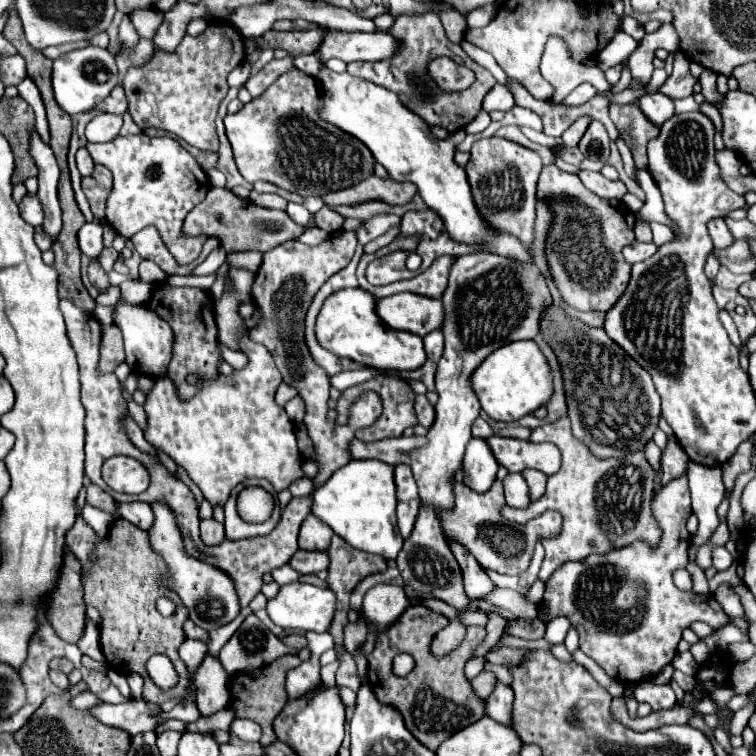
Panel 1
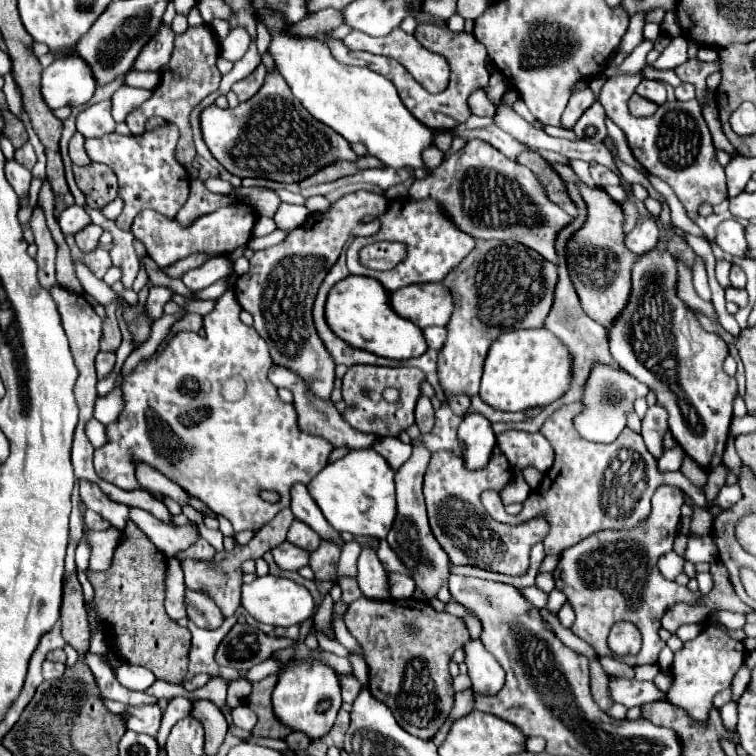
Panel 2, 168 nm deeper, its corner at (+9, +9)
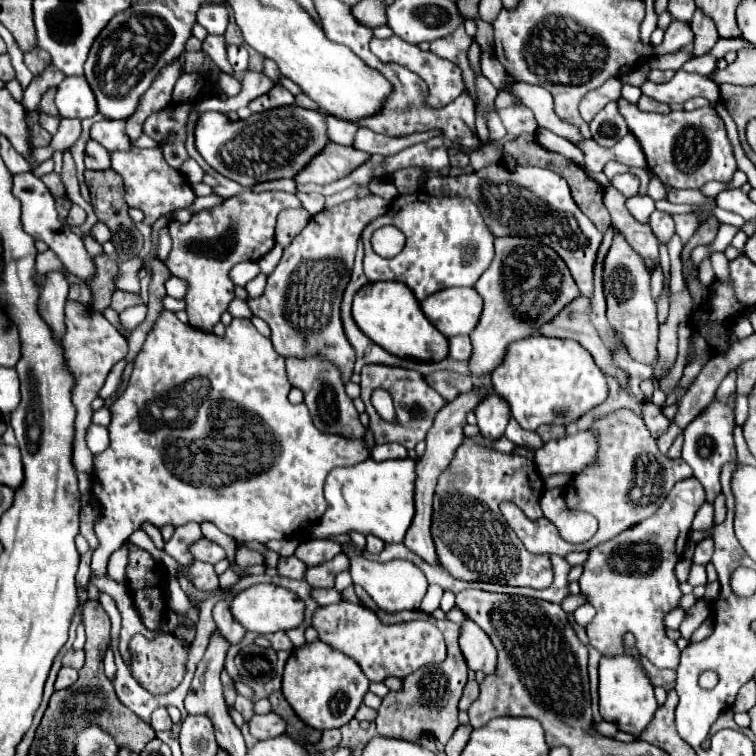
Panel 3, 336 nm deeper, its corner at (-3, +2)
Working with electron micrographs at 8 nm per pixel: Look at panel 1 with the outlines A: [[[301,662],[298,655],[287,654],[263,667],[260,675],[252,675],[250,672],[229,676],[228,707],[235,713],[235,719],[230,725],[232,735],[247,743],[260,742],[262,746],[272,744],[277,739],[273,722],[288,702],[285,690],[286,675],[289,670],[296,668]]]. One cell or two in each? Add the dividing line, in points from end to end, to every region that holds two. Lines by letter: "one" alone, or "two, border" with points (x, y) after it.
A: two, border (235, 717), (252, 719), (261, 729), (260, 741)

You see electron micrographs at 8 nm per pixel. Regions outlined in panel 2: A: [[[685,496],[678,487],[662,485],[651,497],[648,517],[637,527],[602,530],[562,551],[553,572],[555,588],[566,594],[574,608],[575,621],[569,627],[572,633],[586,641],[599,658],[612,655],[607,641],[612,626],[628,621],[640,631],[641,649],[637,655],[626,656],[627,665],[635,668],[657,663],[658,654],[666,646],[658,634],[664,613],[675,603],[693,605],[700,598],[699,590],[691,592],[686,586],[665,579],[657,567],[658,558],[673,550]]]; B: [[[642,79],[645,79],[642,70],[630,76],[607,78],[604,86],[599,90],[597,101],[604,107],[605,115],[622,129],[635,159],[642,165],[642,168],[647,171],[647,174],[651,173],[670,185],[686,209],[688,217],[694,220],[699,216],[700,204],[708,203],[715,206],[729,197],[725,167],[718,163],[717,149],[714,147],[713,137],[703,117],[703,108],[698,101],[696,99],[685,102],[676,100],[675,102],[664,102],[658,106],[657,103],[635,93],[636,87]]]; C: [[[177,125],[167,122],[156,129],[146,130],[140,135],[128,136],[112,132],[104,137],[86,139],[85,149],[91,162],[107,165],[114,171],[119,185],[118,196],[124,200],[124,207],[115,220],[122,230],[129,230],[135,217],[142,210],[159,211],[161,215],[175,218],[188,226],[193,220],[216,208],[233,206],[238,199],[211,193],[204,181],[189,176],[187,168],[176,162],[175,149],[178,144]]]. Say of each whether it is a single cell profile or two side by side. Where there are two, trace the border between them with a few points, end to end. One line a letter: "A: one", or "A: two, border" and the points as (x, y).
A: one
B: two, border (634, 92), (627, 102), (628, 109), (632, 114), (647, 116), (659, 106)
C: two, border (191, 178), (187, 198), (175, 214), (175, 217)

